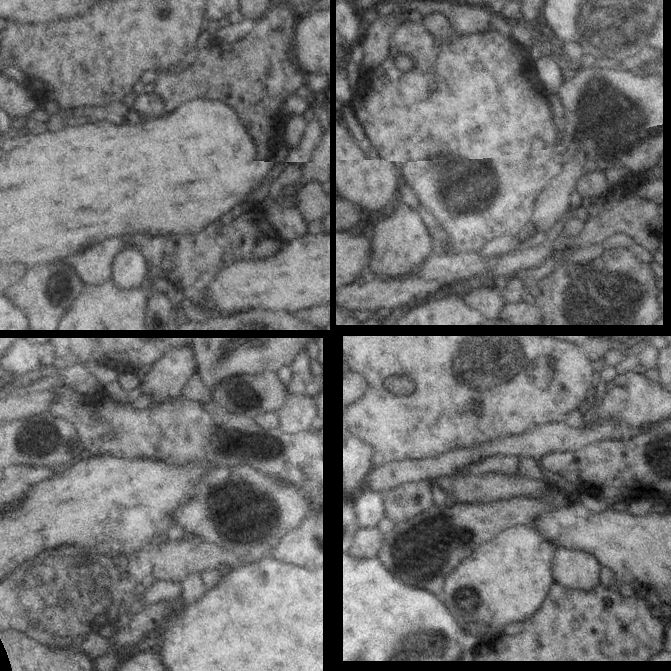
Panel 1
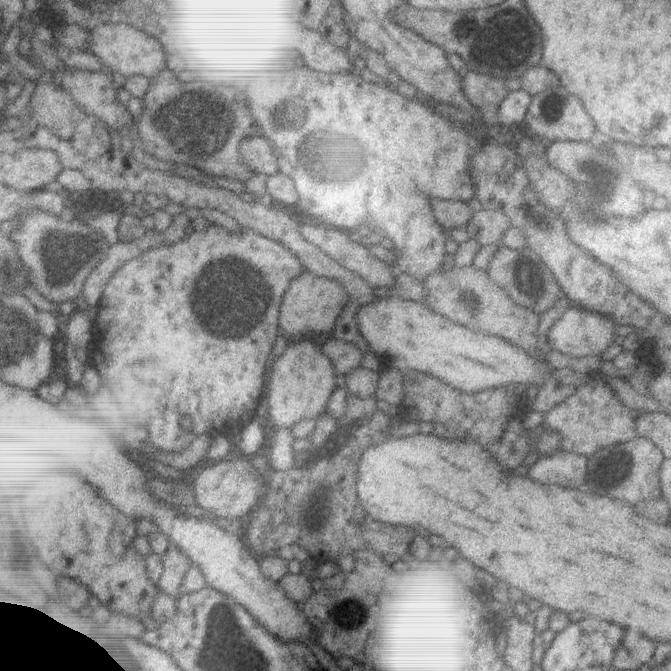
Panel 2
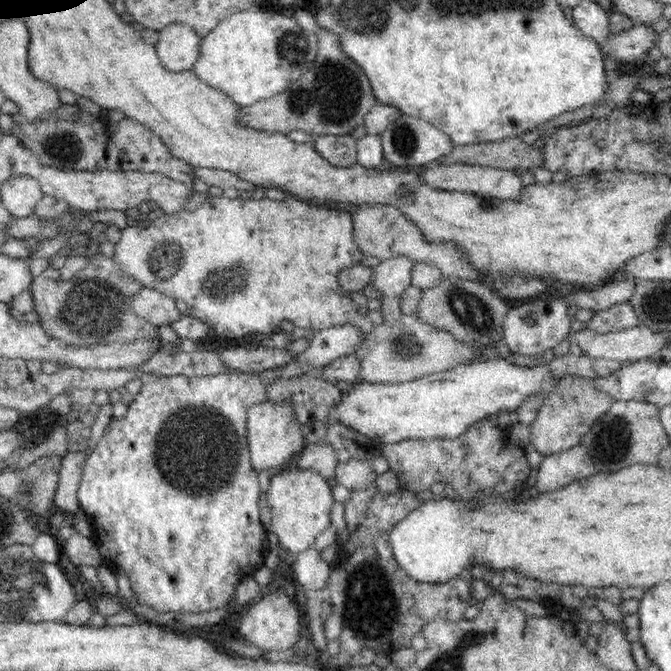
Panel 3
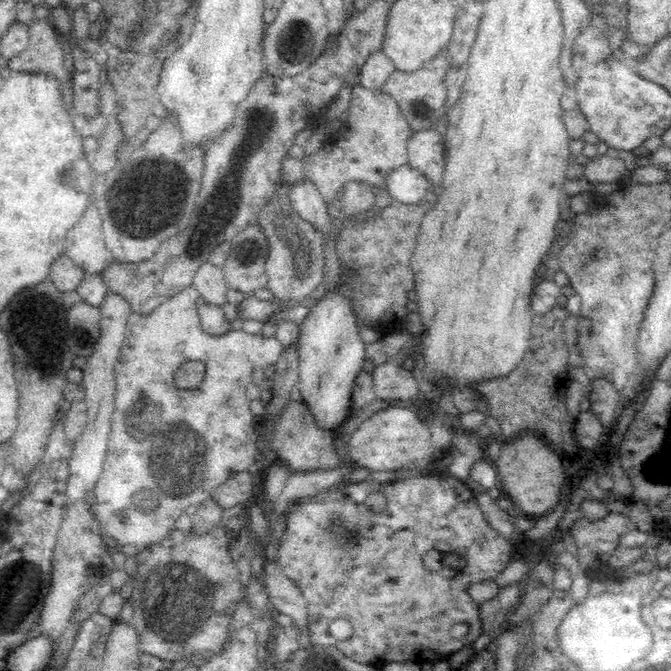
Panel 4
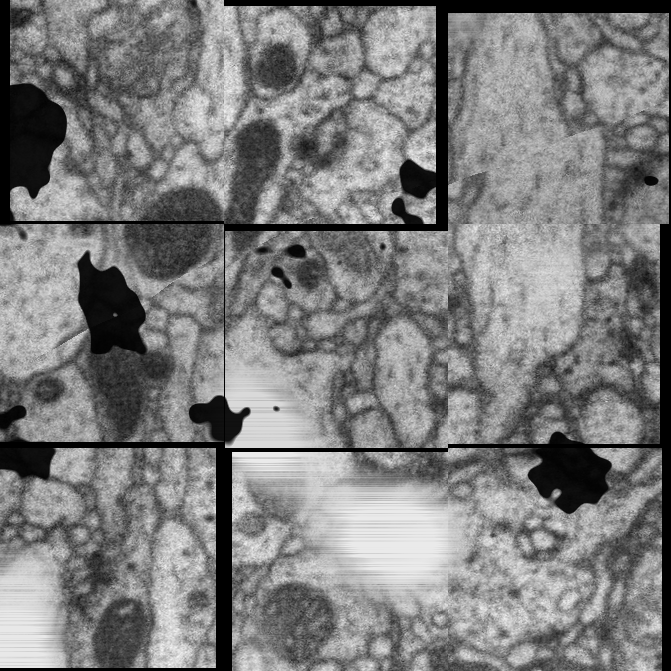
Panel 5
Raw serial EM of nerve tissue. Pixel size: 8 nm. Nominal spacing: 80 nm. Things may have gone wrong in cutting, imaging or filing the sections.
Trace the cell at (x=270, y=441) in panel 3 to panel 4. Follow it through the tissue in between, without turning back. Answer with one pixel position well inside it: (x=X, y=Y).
(x=296, y=437)

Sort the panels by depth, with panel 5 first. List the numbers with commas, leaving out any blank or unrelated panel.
5, 4, 1, 2, 3

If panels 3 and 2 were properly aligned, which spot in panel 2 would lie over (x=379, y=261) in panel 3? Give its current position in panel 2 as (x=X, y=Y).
(x=477, y=206)

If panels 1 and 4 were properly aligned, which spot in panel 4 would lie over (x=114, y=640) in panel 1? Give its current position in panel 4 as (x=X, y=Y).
(x=82, y=27)

